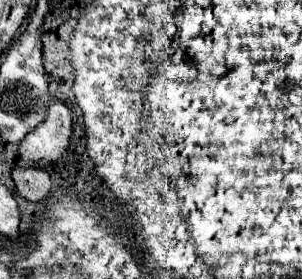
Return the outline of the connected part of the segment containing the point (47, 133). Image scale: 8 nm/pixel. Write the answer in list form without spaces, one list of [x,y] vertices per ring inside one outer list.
[[[50,101],[46,117],[20,143],[24,161],[56,161],[66,151],[72,133],[70,109],[60,101]]]

